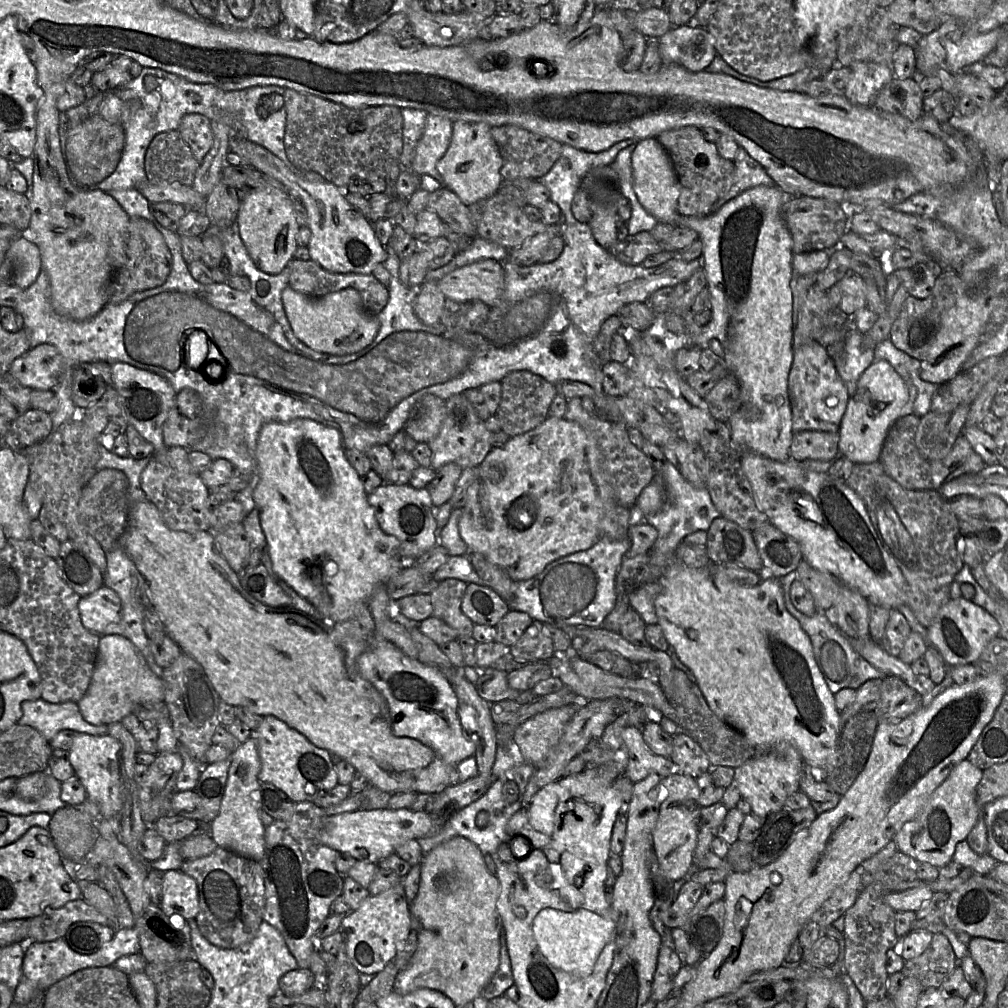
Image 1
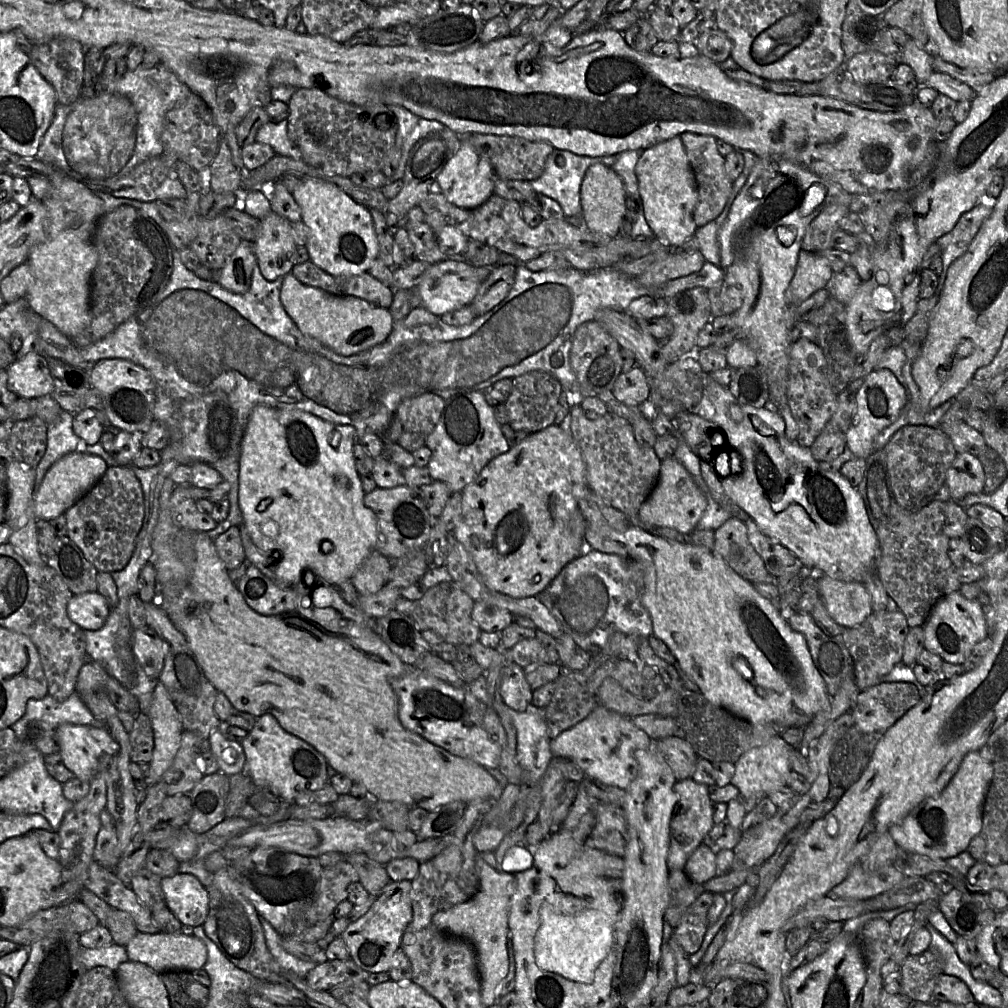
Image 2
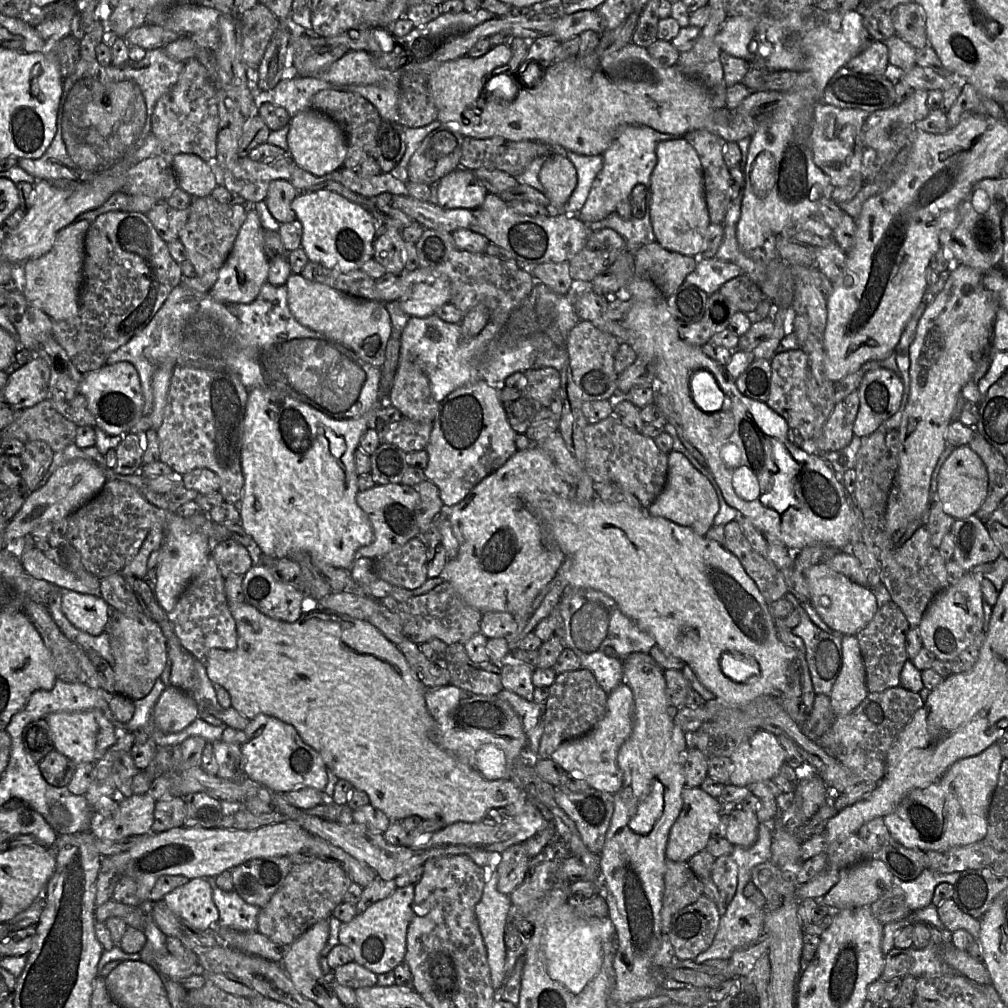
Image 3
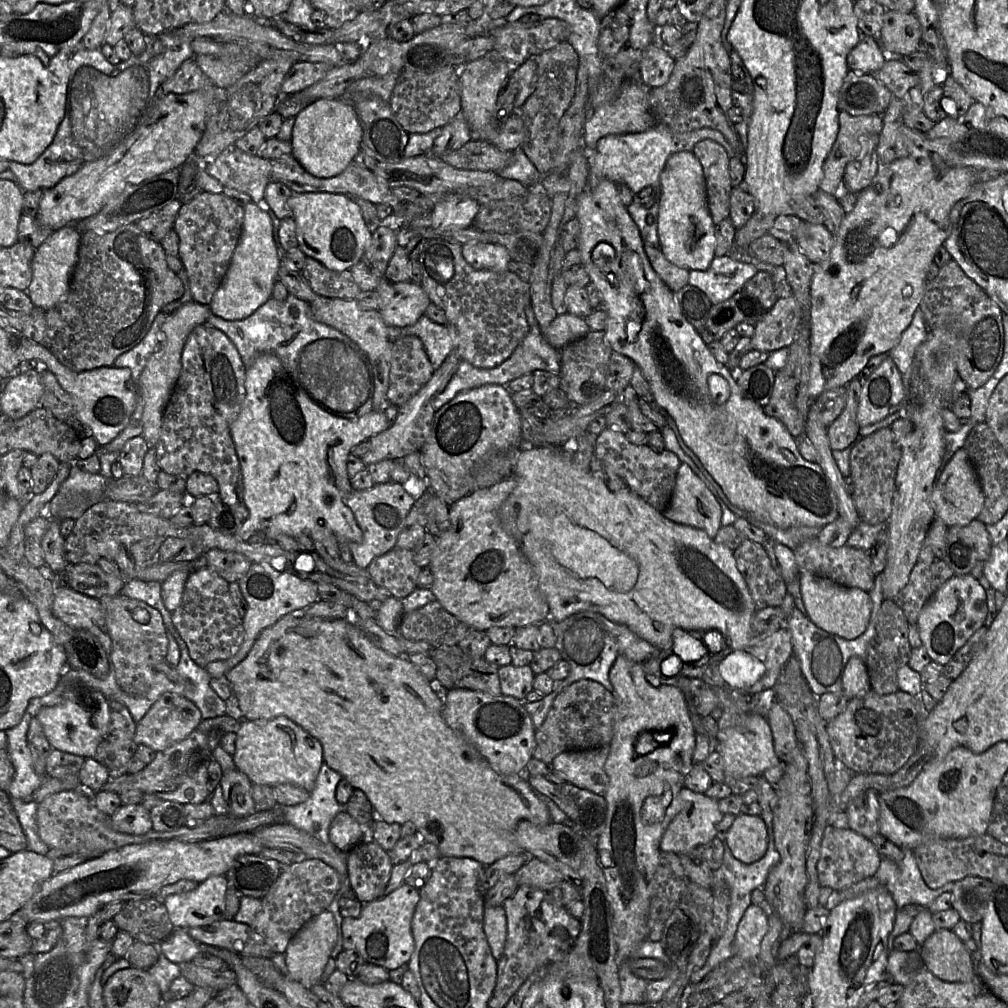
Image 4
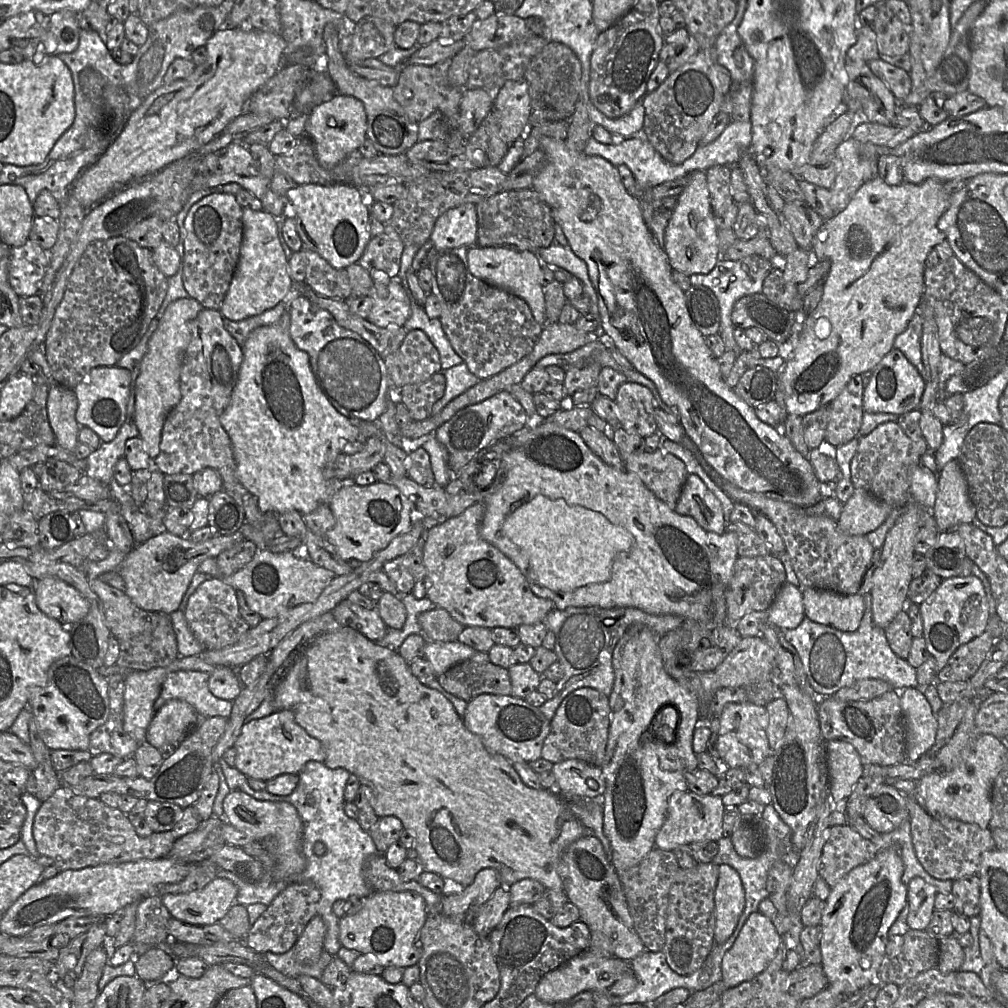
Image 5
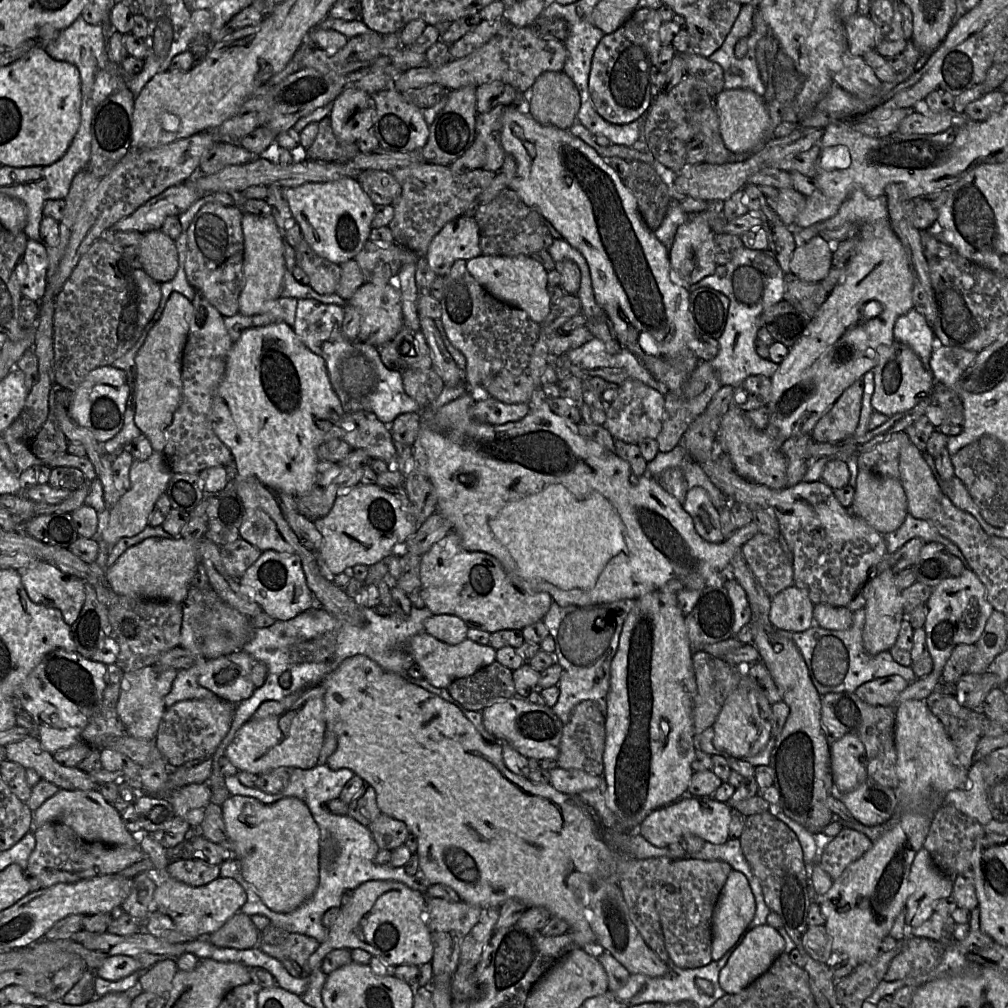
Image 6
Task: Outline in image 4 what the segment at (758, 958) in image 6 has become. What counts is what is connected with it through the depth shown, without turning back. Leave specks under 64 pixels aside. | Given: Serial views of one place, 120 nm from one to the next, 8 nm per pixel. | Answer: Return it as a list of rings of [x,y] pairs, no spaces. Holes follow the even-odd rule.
[[[756,904],[745,911],[735,936],[735,955],[745,961],[756,961],[760,953],[761,941],[768,932],[768,914]]]

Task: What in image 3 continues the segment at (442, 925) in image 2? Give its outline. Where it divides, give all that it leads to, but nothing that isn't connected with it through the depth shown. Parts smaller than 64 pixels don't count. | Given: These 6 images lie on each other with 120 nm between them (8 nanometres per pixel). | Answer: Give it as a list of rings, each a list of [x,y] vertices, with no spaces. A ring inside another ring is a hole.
[[[495,862],[494,866],[484,868],[486,883],[482,898],[475,906],[475,915],[487,950],[492,985],[498,990],[505,984],[505,928],[511,899],[498,890]]]

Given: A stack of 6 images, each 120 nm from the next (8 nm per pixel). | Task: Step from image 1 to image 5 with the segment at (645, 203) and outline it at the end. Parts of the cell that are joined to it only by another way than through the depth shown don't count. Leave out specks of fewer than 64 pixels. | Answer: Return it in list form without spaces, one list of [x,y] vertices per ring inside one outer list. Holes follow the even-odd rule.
[[[693,171],[688,182],[677,197],[677,205],[670,217],[664,233],[664,250],[672,269],[688,277],[693,274],[708,274],[720,259],[719,237],[716,217],[711,206],[706,172]]]

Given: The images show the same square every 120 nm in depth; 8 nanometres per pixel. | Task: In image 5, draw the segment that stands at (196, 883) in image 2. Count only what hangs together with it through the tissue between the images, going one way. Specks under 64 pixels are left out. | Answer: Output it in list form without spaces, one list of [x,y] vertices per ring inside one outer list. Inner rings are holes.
[[[216,877],[202,889],[165,894],[161,899],[171,917],[190,925],[211,925],[226,915],[237,894],[232,881]]]

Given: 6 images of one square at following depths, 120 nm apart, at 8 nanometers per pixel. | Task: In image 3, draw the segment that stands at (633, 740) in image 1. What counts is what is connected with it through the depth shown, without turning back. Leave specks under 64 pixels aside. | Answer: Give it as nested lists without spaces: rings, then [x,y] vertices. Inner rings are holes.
[[[619,684],[609,695],[604,717],[586,734],[563,742],[551,755],[571,776],[584,779],[591,788],[611,794],[617,793],[623,784],[622,772],[617,763],[620,747],[632,733],[634,722],[634,696],[631,688]]]

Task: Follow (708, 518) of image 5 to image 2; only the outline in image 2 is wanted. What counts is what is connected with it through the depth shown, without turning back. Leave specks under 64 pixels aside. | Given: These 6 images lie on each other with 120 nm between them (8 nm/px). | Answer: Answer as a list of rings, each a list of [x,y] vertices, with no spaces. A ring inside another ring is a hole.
[[[672,456],[662,461],[658,481],[639,508],[637,517],[644,525],[672,528],[689,537],[696,530],[706,507],[706,496],[687,469]]]

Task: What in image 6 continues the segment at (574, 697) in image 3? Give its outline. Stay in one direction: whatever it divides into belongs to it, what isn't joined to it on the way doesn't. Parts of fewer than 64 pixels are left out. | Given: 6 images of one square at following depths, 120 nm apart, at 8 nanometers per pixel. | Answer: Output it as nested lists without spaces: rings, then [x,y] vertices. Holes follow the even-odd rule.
[[[584,700],[572,710],[569,721],[564,724],[563,734],[559,745],[557,765],[563,769],[579,769],[593,775],[604,775],[604,751],[606,742],[606,717],[598,704],[593,700]]]

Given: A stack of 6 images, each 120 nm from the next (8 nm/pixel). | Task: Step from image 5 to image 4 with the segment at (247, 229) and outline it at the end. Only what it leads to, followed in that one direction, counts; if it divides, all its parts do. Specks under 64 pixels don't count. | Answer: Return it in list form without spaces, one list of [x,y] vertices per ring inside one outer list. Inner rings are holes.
[[[251,202],[244,208],[242,232],[229,268],[209,304],[211,313],[230,321],[249,317],[272,297],[279,266],[280,257],[273,239],[272,220]]]

